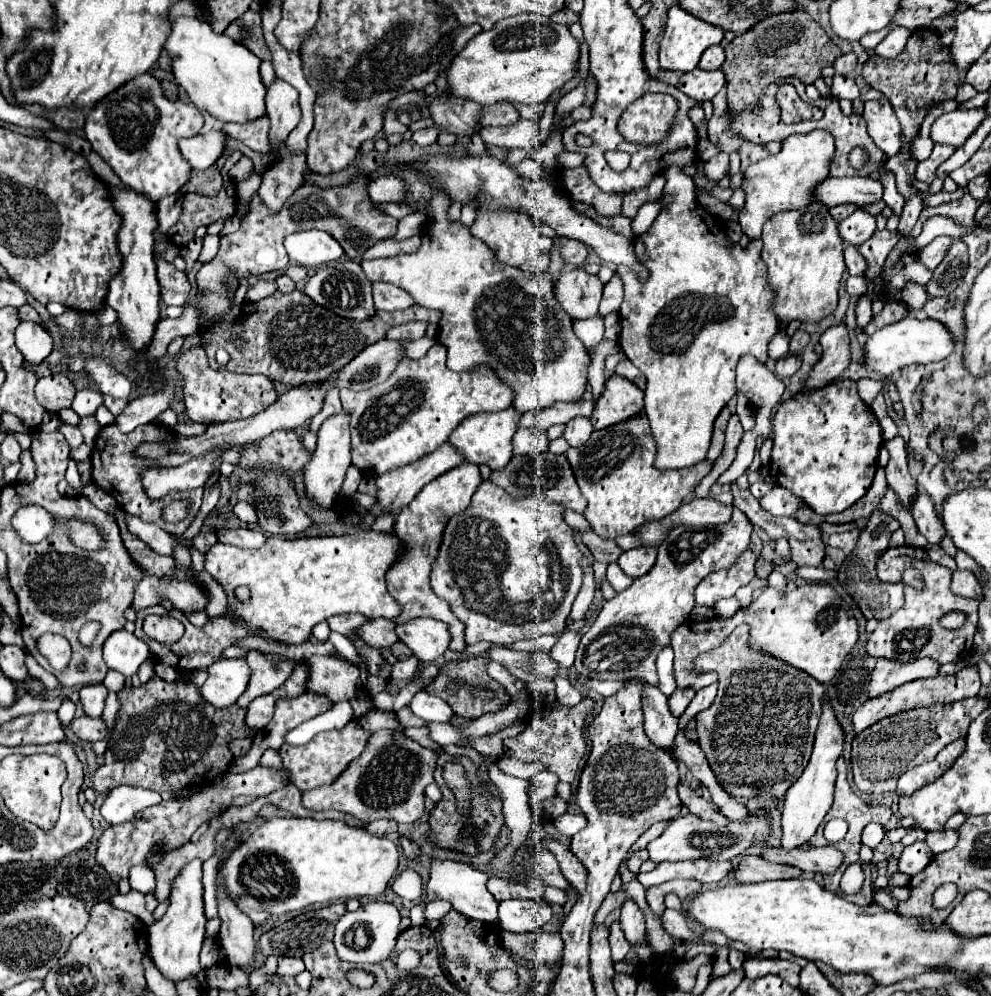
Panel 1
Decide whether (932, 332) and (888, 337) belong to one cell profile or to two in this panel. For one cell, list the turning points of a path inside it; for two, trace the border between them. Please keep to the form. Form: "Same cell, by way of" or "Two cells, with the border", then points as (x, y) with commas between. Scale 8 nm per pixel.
Same cell, by way of (889, 338)

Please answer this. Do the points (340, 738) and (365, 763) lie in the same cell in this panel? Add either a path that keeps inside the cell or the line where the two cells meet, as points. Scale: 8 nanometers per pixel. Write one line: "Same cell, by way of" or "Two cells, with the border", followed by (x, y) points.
Two cells, with the border (302, 792), (334, 783), (335, 779), (338, 779), (338, 776), (346, 770), (347, 765), (363, 753), (370, 734)

